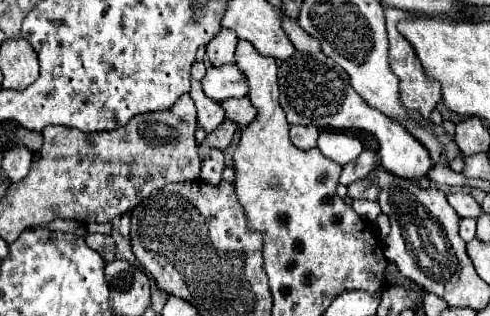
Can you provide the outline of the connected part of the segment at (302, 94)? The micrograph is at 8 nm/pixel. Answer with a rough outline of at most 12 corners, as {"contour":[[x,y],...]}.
{"contour":[[323,51],[278,68],[289,123],[361,129],[383,167],[421,177],[427,149],[371,109]]}

